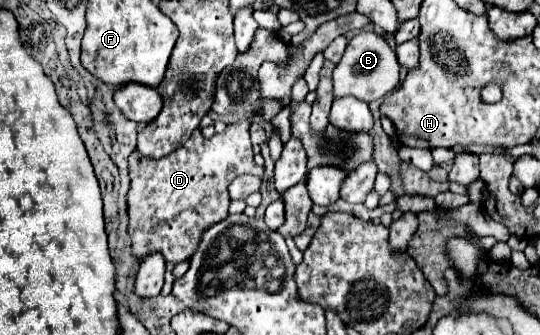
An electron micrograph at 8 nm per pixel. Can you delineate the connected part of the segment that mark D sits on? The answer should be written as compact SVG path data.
M240 118L226 126L224 132L204 138L194 130L184 146L160 160L148 160L138 150L130 156L130 238L132 252L138 258L160 250L168 264L188 260L200 244L200 234L228 216L228 184L242 174L262 176L264 168L256 166L250 142L252 118Z

